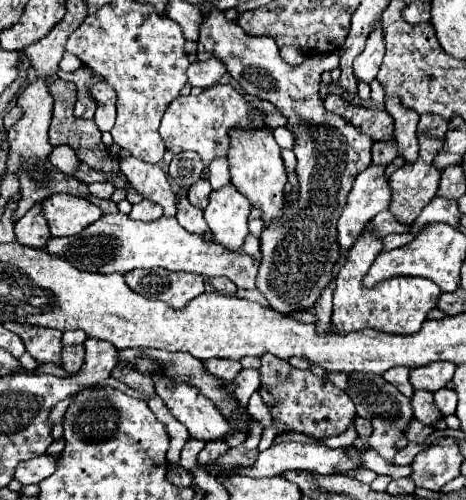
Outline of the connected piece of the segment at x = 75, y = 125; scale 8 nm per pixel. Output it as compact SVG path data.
M55 79L49 85L49 93L55 99L53 121L51 121L51 127L49 127L51 145L69 145L69 147L73 147L75 155L79 157L79 161L87 163L91 169L99 169L99 171L105 171L105 173L113 173L113 171L119 173L119 161L117 163L109 163L109 159L105 159L105 145L101 141L101 131L97 129L95 121L77 119L73 115L73 107L75 107L75 101L77 101L77 87L75 87L75 83Z

